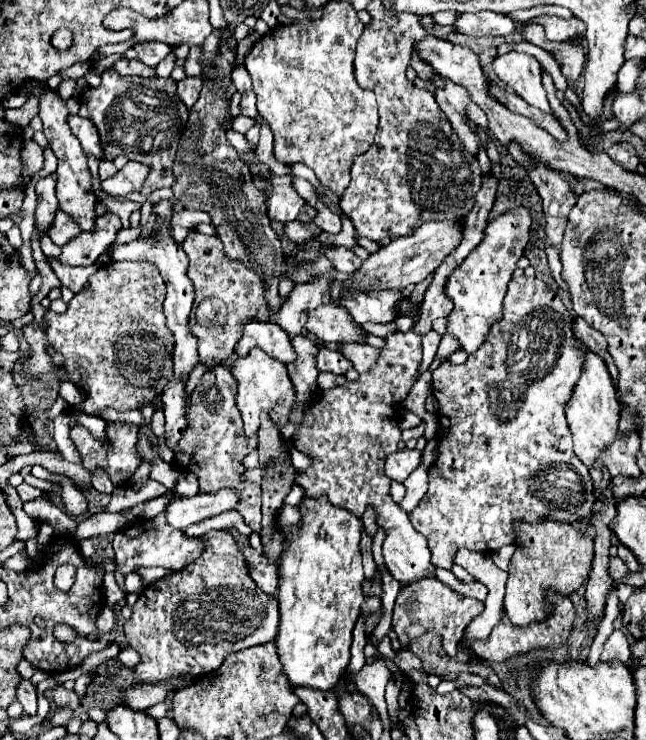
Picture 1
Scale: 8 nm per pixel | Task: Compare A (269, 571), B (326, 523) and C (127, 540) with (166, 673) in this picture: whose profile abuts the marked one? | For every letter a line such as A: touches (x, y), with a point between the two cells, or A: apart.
A: touches (249, 565)
B: touches (278, 617)
C: touches (192, 560)

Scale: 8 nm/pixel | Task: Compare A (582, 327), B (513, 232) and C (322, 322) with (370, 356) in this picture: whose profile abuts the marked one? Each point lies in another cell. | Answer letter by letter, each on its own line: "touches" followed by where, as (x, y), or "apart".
A: apart
B: apart
C: touches (353, 343)

